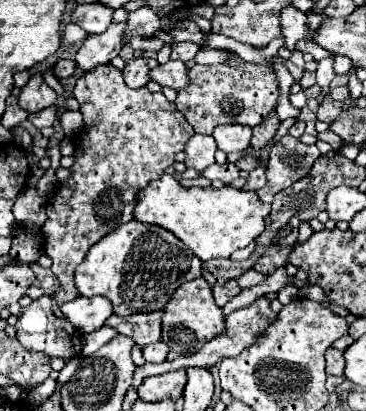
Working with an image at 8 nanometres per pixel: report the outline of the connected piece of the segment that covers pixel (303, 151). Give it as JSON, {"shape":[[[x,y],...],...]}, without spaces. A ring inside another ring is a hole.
{"shape":[[[284,135],[270,149],[270,157],[266,165],[268,183],[266,187],[256,191],[260,201],[272,203],[278,191],[288,189],[292,183],[306,177],[318,157],[320,151],[316,145],[304,145],[300,139],[294,139],[292,135]]]}

